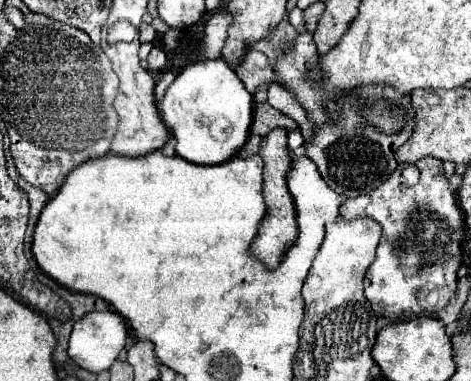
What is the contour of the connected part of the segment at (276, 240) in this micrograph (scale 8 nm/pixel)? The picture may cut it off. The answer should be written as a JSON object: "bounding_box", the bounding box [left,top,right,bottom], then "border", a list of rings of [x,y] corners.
{"bounding_box":[252,128,294,266],"border":[[[274,128],[262,138],[260,144],[260,156],[264,160],[264,198],[268,204],[268,214],[262,220],[260,232],[252,244],[252,252],[258,254],[258,258],[266,266],[278,266],[282,260],[284,250],[294,242],[294,206],[292,206],[292,196],[286,188],[286,170],[290,170],[290,158],[288,158],[288,132],[284,128]]]}

